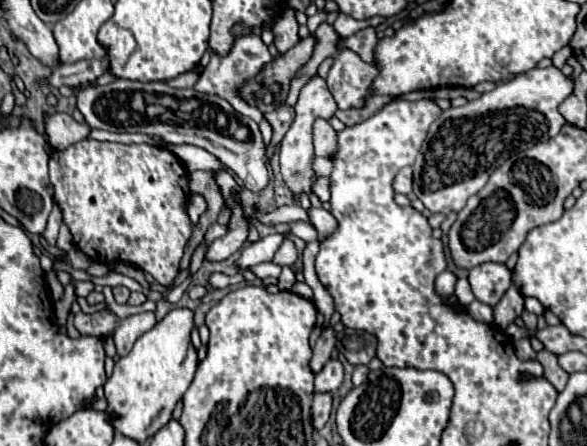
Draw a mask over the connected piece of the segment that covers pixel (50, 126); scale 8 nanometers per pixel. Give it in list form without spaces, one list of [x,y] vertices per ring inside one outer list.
[[[55,113],[47,115],[45,131],[53,149],[67,149],[69,145],[85,139],[91,133],[91,127],[87,123],[77,123],[67,113]]]

